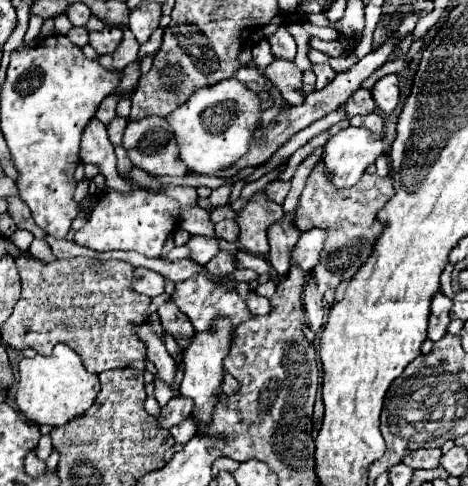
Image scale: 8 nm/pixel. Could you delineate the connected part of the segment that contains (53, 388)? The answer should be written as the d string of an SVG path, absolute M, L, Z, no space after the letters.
M62 343L54 347L54 353L50 357L36 355L34 359L22 359L18 373L20 379L18 379L16 405L26 415L26 419L36 425L52 425L52 427L66 425L76 417L86 415L96 395L100 393L98 375L88 373L78 353Z

